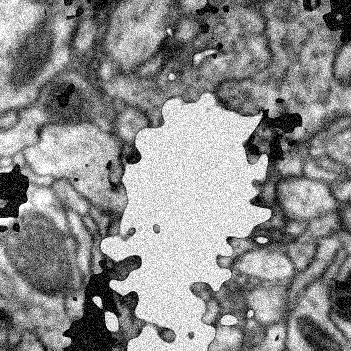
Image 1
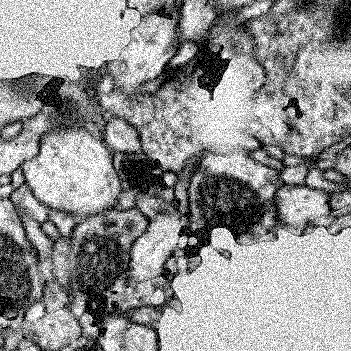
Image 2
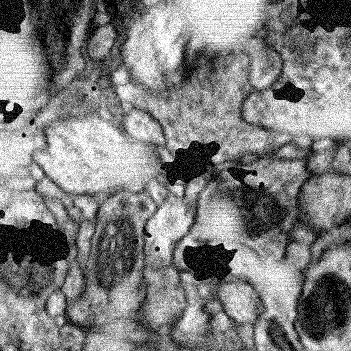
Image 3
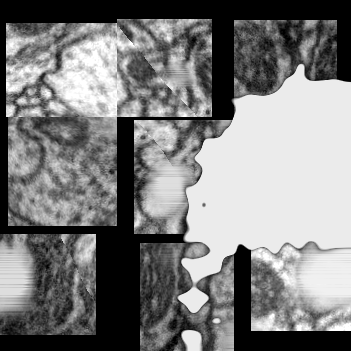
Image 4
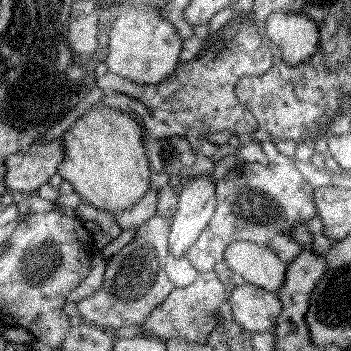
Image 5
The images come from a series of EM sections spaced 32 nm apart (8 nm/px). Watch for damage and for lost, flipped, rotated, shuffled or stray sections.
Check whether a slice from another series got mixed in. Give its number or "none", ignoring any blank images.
none

